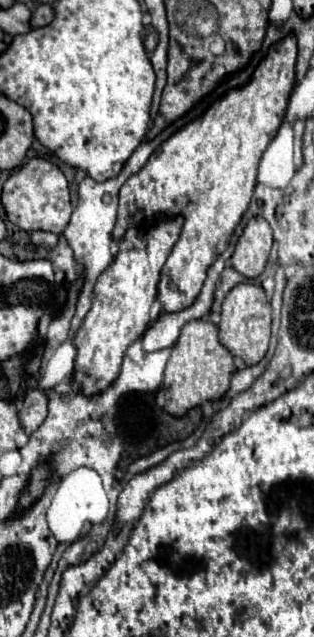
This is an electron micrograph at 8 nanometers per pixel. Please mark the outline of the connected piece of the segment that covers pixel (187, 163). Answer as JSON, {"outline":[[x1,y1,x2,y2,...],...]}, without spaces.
{"outline":[[289,35,271,47,269,55,257,65,249,85,229,91,201,119,187,123,171,135,149,157,149,163,121,187,117,225,113,231,115,241,123,239,129,227,149,225,151,215,181,215,185,219,181,237,161,271,157,287,161,311,183,311,197,299,201,283,205,283,205,271,227,249,235,229,243,221,257,185,257,165,265,147,281,127,295,87,295,61,297,39]]}

